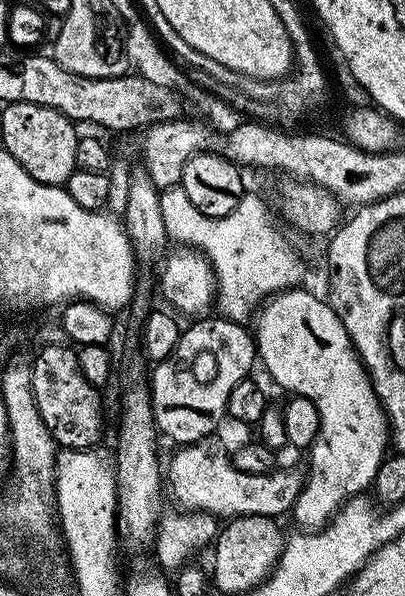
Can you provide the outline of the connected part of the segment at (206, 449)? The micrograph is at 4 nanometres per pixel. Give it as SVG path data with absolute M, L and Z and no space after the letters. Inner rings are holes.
M209 435L193 445L186 445L175 450L177 453L166 461L166 489L172 492L179 508L197 513L212 513L217 519L231 519L248 515L279 518L279 513L287 514L292 504L296 502L300 490L304 488L304 477L296 469L284 470L282 467L264 474L247 474L240 471L232 463L229 450L224 450L222 442L216 435Z

